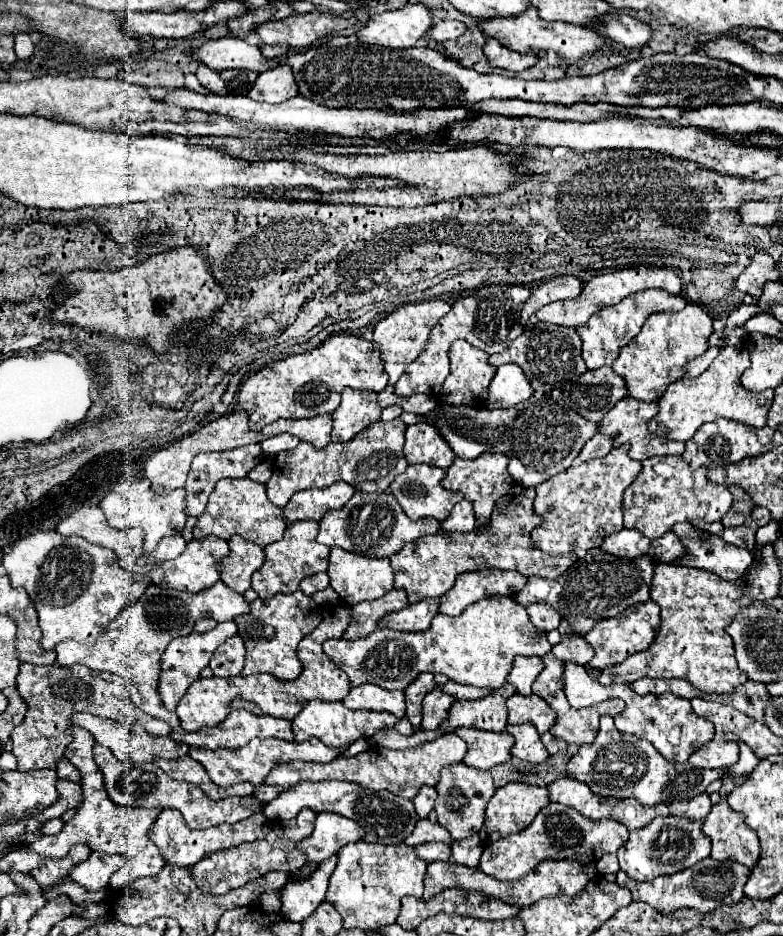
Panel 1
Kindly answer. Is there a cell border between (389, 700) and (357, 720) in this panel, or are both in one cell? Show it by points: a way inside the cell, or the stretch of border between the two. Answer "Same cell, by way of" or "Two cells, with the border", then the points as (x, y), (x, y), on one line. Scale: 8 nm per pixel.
Two cells, with the border (343, 702), (343, 705), (345, 705), (345, 707), (348, 707), (352, 710), (368, 709), (371, 711), (392, 713), (395, 717), (397, 717), (398, 720)

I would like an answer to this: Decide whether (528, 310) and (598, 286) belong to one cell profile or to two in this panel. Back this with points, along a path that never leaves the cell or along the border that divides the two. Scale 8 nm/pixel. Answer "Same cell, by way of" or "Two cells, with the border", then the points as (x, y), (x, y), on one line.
Two cells, with the border (535, 313), (539, 309), (545, 307), (545, 305), (549, 305), (549, 303), (579, 297), (579, 295), (582, 293), (582, 290), (584, 289), (584, 283)

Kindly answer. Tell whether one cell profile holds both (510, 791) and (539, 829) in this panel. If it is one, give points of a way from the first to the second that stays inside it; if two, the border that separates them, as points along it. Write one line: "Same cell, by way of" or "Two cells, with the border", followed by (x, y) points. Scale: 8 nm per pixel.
Two cells, with the border (484, 845), (519, 833), (519, 831), (528, 827), (535, 820), (537, 813), (543, 807), (549, 805), (550, 802)

